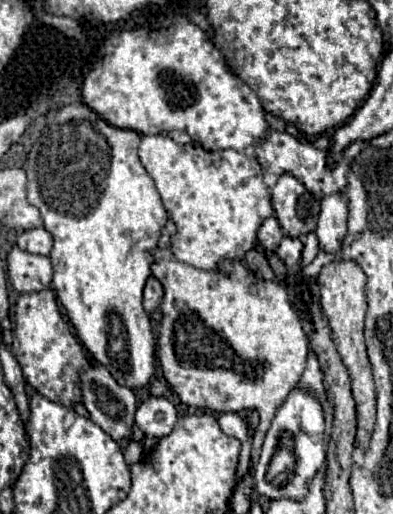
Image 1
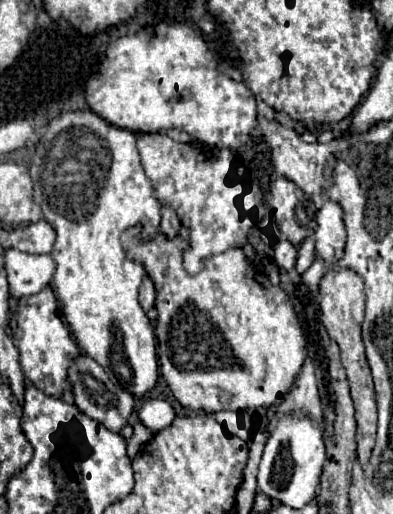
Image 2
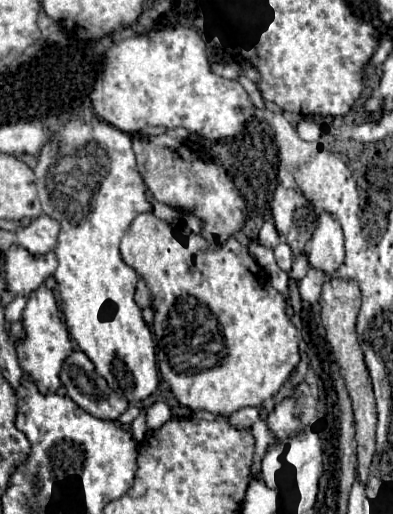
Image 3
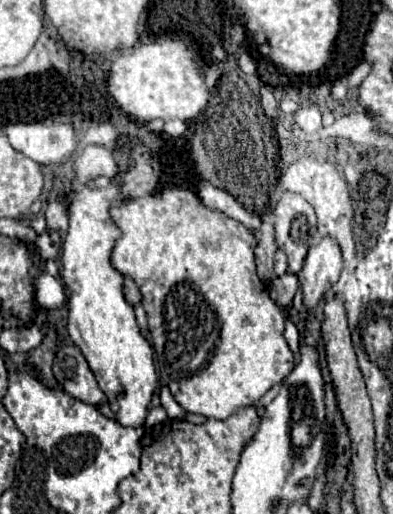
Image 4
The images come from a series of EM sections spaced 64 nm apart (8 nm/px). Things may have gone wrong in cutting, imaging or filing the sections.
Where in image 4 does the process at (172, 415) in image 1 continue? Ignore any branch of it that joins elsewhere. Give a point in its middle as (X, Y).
(158, 416)

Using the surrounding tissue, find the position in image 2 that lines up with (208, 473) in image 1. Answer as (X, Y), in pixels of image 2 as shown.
(208, 473)

